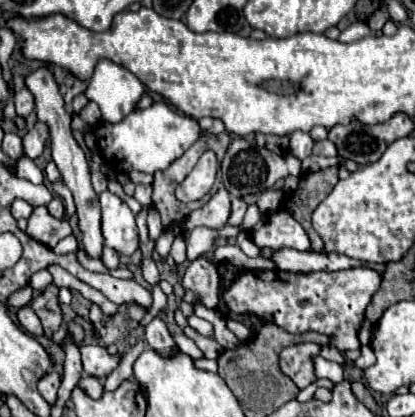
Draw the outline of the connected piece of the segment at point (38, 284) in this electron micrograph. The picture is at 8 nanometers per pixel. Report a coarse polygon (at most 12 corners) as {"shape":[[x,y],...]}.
{"shape":[[47,269],[37,271],[29,285],[33,289],[45,289],[53,283]]}

